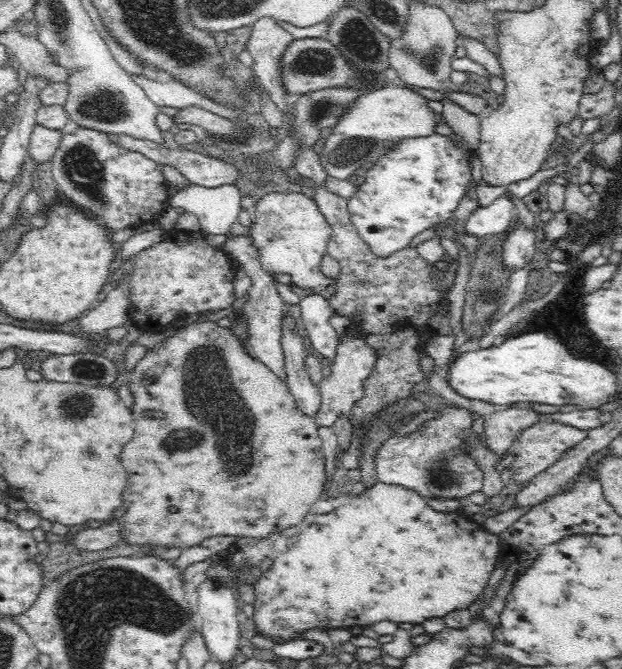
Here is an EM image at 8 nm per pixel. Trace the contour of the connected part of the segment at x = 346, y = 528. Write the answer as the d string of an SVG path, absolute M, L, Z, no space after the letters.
M374 482L368 488L361 487L355 491L354 496L348 496L348 500L340 506L336 506L332 512L326 514L311 514L306 512L306 518L302 518L300 526L298 524L298 534L302 534L302 538L298 540L288 540L288 548L282 550L278 556L272 556L272 564L266 572L262 572L262 576L252 584L254 588L255 602L253 603L254 615L252 617L255 622L257 634L264 636L272 636L278 638L278 641L291 639L297 636L297 632L309 626L318 627L320 629L336 629L336 626L348 626L348 624L364 624L364 622L378 622L380 618L392 618L392 620L402 620L404 623L424 624L429 626L436 620L432 620L432 614L444 614L450 606L464 606L466 600L474 598L474 594L482 592L482 582L486 582L490 570L496 564L496 558L502 554L502 550L506 550L502 538L488 533L482 525L471 520L468 513L462 511L455 512L439 512L432 509L428 505L429 498L420 496L417 492L404 488L398 484L386 484L382 482Z

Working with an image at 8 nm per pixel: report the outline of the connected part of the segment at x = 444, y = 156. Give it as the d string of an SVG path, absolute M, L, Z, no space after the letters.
M434 132L431 135L402 139L392 150L373 162L372 168L368 168L364 174L364 182L346 199L350 222L369 251L376 256L386 256L392 251L412 248L411 243L419 234L442 221L454 218L453 212L460 198L470 190L470 186L476 186L472 182L472 158L472 148L463 146L453 136L446 137Z

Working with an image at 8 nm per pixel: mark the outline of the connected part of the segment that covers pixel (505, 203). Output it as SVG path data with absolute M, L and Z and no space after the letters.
M502 194L490 204L478 204L466 218L464 228L482 238L506 232L506 228L517 218L517 210L512 200Z

